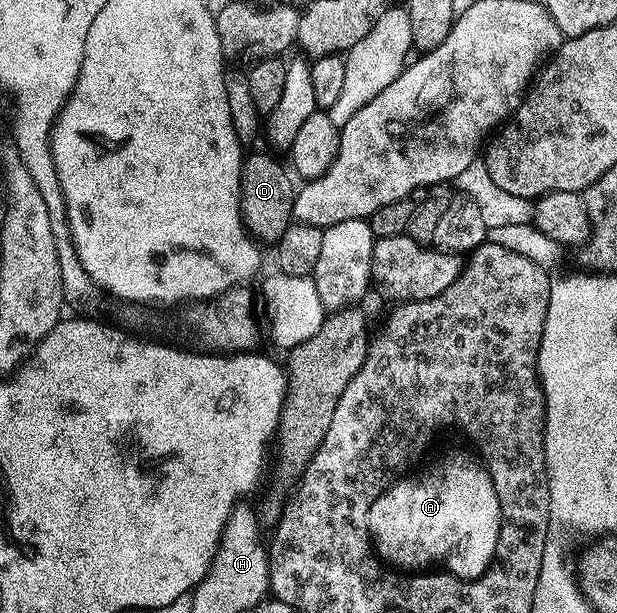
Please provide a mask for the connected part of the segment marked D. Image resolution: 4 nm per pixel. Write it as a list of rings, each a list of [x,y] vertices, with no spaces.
[[[248,154],[243,160],[241,169],[243,224],[246,225],[252,236],[264,244],[266,244],[265,242],[270,245],[277,244],[282,235],[293,225],[295,219],[297,183],[292,172],[286,166],[284,167],[271,155]]]

